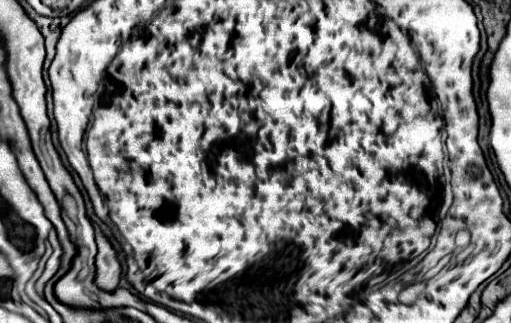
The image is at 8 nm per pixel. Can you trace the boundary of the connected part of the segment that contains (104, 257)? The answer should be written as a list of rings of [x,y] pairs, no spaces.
[[[94,225],[96,229],[96,243],[98,243],[98,255],[96,255],[96,285],[102,291],[116,291],[118,289],[118,281],[120,281],[120,263],[116,259],[116,253],[110,245],[110,241],[102,235],[102,231],[98,229],[98,225]]]

